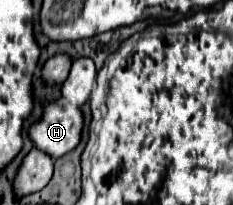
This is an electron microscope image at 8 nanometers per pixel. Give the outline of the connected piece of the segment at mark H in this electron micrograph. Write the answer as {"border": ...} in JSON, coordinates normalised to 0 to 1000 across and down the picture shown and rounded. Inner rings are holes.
{"border":[[[266,473],[206,502],[180,541],[180,571],[120,629],[120,668],[146,717],[232,776],[309,737],[343,688],[343,649],[352,541]]]}

